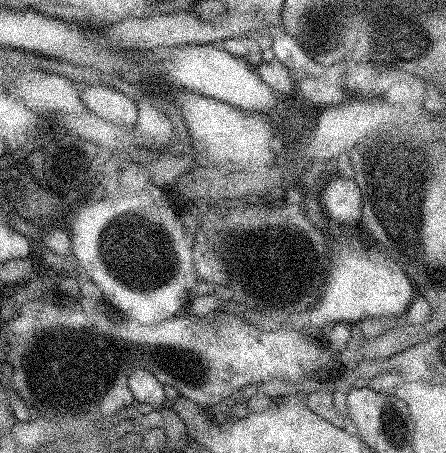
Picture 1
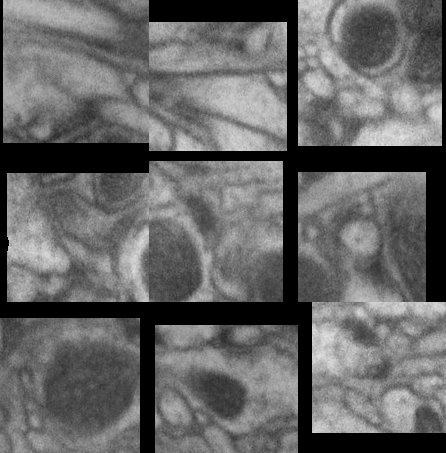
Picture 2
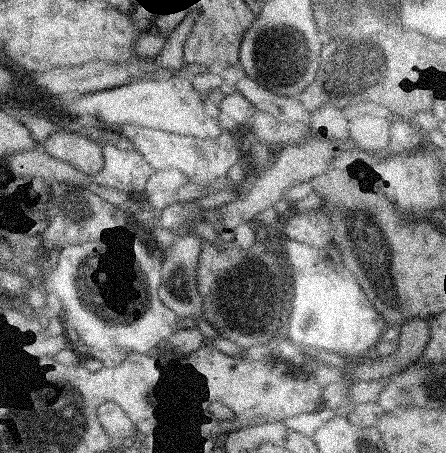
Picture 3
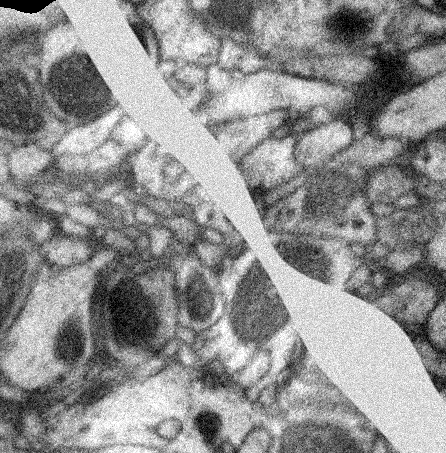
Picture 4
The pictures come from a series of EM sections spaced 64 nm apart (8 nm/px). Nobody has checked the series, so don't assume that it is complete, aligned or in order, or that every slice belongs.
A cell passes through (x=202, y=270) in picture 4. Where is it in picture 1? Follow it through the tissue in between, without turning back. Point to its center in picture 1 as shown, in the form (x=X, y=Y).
(x=207, y=266)

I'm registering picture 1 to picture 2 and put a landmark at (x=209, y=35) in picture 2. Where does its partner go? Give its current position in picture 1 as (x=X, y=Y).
(x=166, y=9)

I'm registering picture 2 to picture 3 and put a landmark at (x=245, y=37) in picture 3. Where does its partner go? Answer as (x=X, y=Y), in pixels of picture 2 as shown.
(x=334, y=12)

